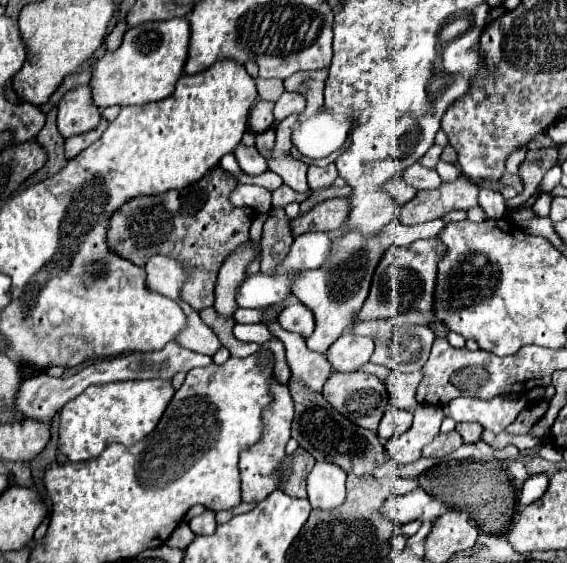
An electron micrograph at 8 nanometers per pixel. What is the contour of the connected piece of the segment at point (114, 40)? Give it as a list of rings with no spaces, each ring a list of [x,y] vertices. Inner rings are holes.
[[[120,20],[120,22],[116,24],[116,28],[114,28],[114,32],[108,36],[108,50],[116,50],[116,46],[120,46],[124,30],[126,30],[126,22]]]

